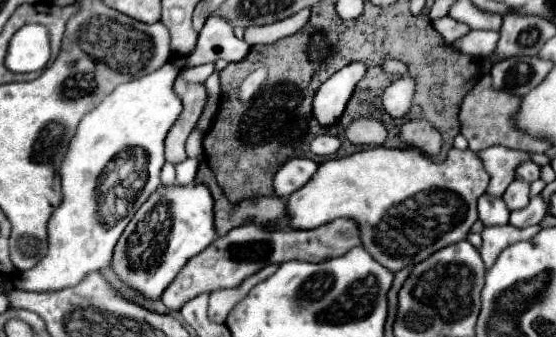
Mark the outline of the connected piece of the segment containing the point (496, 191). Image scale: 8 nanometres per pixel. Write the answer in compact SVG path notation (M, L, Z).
M499 145L481 151L479 157L485 163L485 171L491 175L487 193L493 197L501 197L505 193L507 185L515 179L517 167L525 161L531 161L531 153L515 151L515 149L499 147Z

